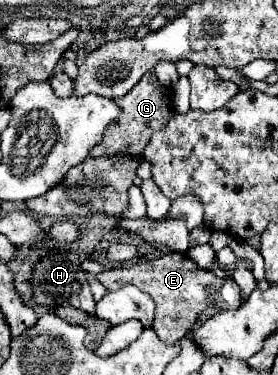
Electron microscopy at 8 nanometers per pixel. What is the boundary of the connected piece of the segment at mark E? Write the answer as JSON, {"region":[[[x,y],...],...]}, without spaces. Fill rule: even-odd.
{"region":[[[169,252],[161,258],[137,262],[131,268],[109,270],[97,276],[107,290],[115,290],[123,284],[135,284],[139,290],[147,292],[155,302],[153,330],[165,344],[179,342],[185,336],[185,332],[193,326],[197,316],[205,310],[205,306],[219,304],[223,308],[239,308],[241,304],[239,286],[231,278],[217,278],[213,272],[199,268],[189,256],[183,258],[179,252]]]}

